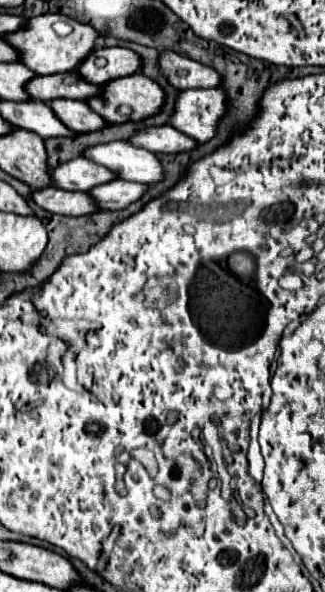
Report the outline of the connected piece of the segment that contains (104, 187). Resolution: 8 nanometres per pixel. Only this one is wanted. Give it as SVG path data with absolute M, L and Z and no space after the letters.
M113 180L109 184L101 184L101 188L93 188L91 196L97 196L101 210L123 210L129 204L137 202L145 192L147 184L127 182L127 180Z

